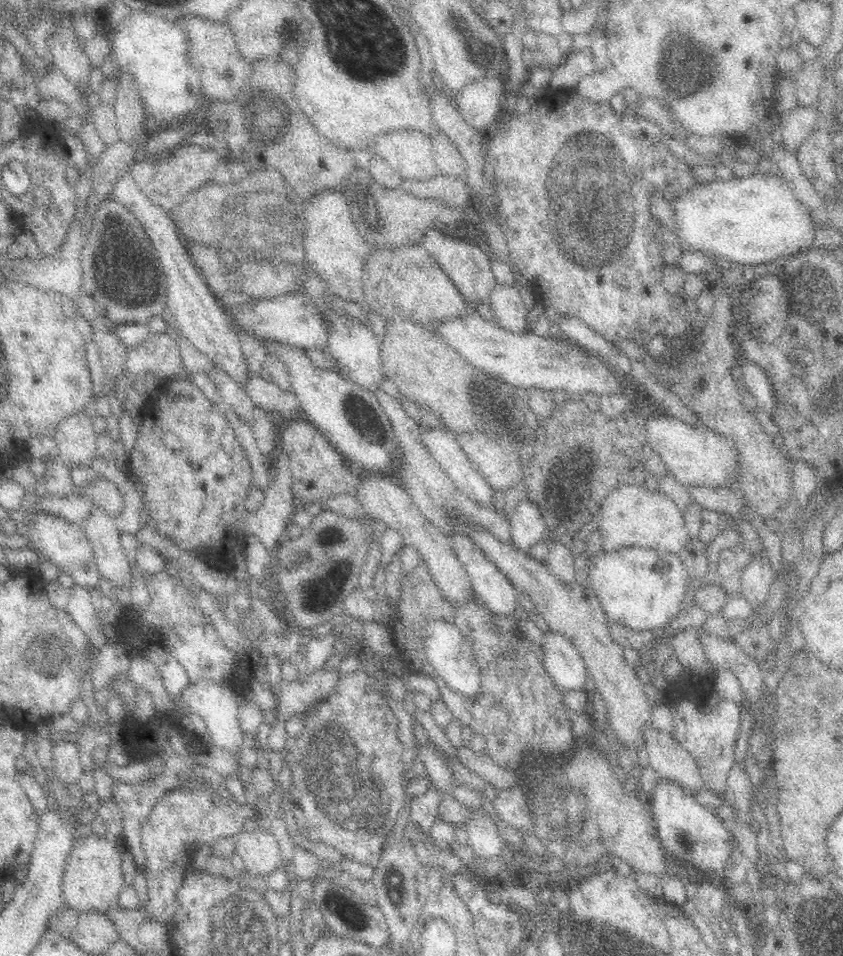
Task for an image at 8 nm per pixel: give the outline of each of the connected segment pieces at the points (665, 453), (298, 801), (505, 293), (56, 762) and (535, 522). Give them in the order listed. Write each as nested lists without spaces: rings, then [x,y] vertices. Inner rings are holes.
[[[649,416],[643,432],[645,432],[645,444],[650,445],[650,449],[662,459],[670,483],[674,484],[677,490],[692,486],[735,487],[734,470],[738,464],[738,456],[733,443],[717,436],[701,422],[694,428],[673,416]]]
[[[360,668],[355,669],[350,673],[346,673],[339,678],[339,681],[335,684],[334,688],[328,694],[326,699],[322,699],[320,702],[314,702],[310,705],[310,708],[304,712],[303,725],[298,734],[294,736],[287,735],[284,750],[287,751],[288,765],[290,767],[290,786],[288,786],[288,792],[292,802],[292,812],[297,822],[297,828],[300,828],[304,837],[310,838],[312,844],[325,843],[334,850],[341,851],[343,855],[354,862],[362,864],[362,866],[370,866],[375,868],[378,866],[379,856],[382,855],[384,843],[386,843],[387,836],[390,836],[394,831],[394,826],[398,822],[398,813],[402,811],[401,803],[406,797],[405,786],[402,786],[402,772],[413,766],[413,758],[410,752],[406,752],[402,745],[400,745],[400,739],[398,739],[398,727],[396,724],[396,712],[392,711],[388,702],[384,701],[374,689],[368,680],[368,675]],[[386,788],[386,796],[380,798],[378,796],[378,790]]]
[[[494,285],[488,296],[488,316],[503,331],[513,334],[524,332],[526,312],[517,286]]]
[[[57,740],[53,746],[53,769],[62,784],[77,783],[84,774],[78,749],[72,740]]]
[[[521,496],[508,521],[514,548],[530,556],[530,550],[543,541],[547,530],[541,511],[529,499]]]

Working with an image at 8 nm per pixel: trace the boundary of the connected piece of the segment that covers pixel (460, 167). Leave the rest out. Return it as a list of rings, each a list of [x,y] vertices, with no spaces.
[[[437,131],[434,136],[430,136],[430,140],[432,140],[436,168],[448,176],[462,176],[464,174],[464,160],[460,156],[458,148],[454,146],[454,141],[444,134],[438,134]]]

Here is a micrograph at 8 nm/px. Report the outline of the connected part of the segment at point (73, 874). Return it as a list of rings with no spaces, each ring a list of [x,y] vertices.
[[[88,830],[78,836],[70,850],[61,883],[61,896],[68,896],[70,901],[76,901],[81,912],[98,910],[104,912],[113,908],[124,888],[121,859],[113,840],[107,836],[96,835]]]

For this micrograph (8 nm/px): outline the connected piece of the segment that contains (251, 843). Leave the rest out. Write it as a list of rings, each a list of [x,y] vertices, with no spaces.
[[[243,827],[232,840],[234,855],[251,875],[264,879],[281,865],[279,843],[270,830],[255,827],[248,831]]]

